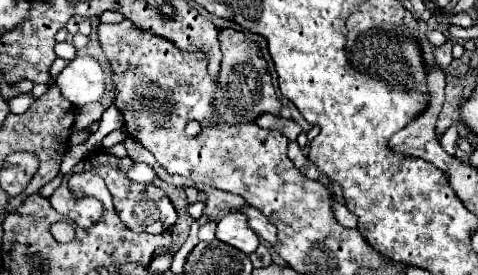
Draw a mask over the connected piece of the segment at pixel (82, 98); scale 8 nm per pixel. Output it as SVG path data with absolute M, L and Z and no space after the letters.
M76 56L58 74L56 84L60 92L76 106L94 104L106 90L106 72L92 56Z

